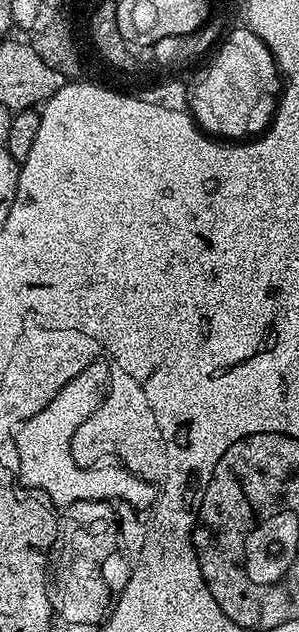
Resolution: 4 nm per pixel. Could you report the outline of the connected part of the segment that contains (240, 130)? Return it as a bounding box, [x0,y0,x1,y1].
[189,26,283,140]

